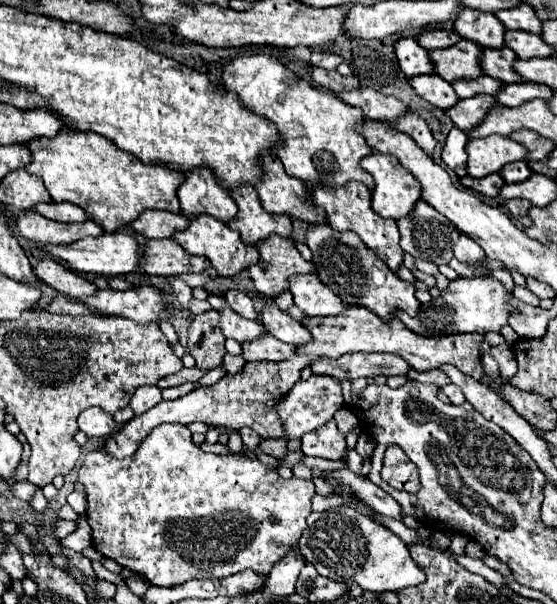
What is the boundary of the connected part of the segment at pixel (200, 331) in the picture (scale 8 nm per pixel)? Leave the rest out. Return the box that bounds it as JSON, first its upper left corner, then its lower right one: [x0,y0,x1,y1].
[189,310,225,370]

